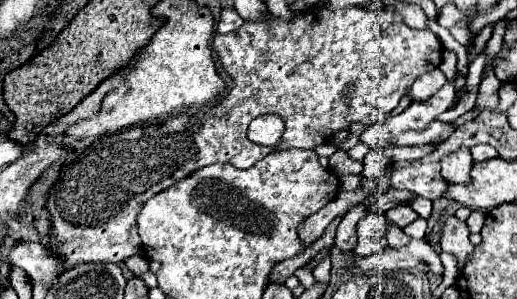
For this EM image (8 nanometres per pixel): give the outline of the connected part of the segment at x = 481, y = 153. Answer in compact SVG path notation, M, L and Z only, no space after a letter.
M486 144L472 146L470 150L472 150L472 156L474 156L476 162L486 162L486 160L492 160L492 158L498 156L498 152L492 146L486 146Z

